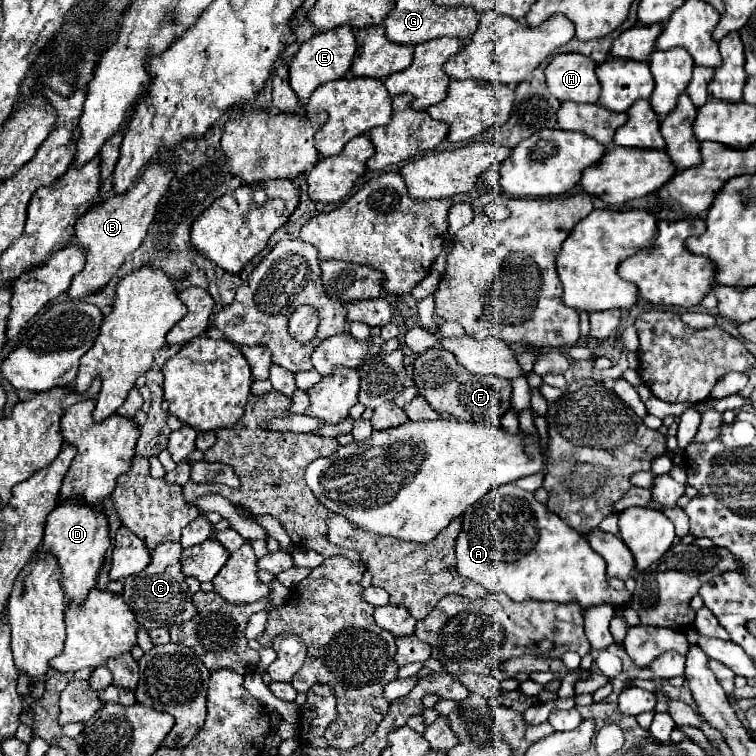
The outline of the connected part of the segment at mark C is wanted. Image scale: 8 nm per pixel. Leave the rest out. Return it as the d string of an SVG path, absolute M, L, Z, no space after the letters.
M164 542L152 552L152 560L148 568L144 568L140 574L128 576L124 580L124 602L134 612L138 624L146 630L152 628L170 628L172 624L180 624L186 620L192 620L198 610L192 604L192 594L186 584L186 576L182 574L180 566L182 558L182 546L180 542Z

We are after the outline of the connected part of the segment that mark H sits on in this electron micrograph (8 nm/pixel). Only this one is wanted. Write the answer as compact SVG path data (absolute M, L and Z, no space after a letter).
M556 54L552 62L546 66L546 82L552 96L560 102L596 103L600 96L600 82L596 76L596 64L582 54Z

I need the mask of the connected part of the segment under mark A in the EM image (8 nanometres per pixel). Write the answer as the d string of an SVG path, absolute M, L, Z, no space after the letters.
M516 484L490 490L476 506L464 512L456 560L460 576L478 582L488 592L504 592L514 602L528 598L556 604L576 602L582 610L588 610L600 604L622 608L632 598L628 590L610 588L606 562L588 546L586 536L578 534L560 516L540 504L534 494Z

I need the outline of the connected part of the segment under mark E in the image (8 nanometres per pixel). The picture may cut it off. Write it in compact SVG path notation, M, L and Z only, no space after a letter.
M340 26L340 28L316 34L314 38L310 38L308 42L304 42L300 46L300 50L296 52L296 56L290 62L290 86L292 86L292 90L296 92L296 96L302 102L306 102L320 84L346 76L346 72L352 66L354 54L356 54L356 38L354 38L352 26Z

